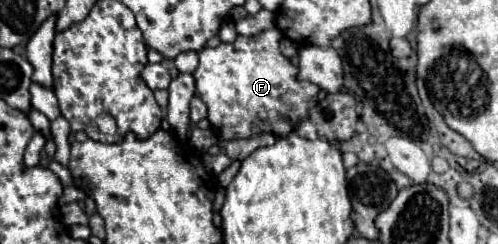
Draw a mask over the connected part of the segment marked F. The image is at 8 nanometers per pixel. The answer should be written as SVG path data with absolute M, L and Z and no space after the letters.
M265 29L251 37L237 37L233 43L219 43L215 49L203 47L199 55L199 65L193 71L193 77L197 81L195 95L207 105L209 109L209 123L215 129L215 133L221 139L243 139L253 137L259 133L273 133L275 137L289 135L297 123L307 119L307 111L311 105L317 103L319 89L309 81L297 81L297 67L281 55L279 51L279 31Z

